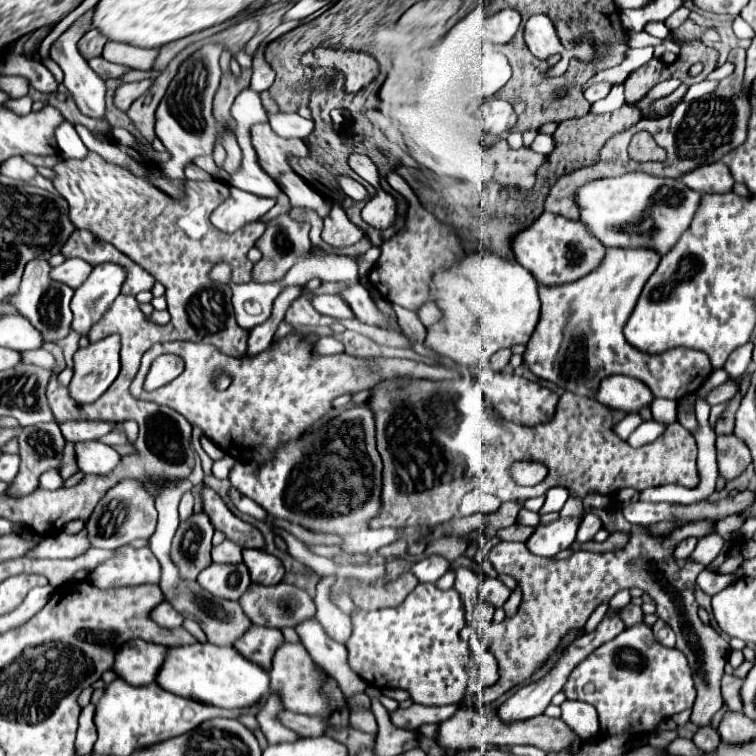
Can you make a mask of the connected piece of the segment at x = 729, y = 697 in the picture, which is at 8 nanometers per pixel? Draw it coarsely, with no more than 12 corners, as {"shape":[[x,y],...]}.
{"shape":[[723,676],[721,692],[731,712],[741,710],[741,680]]}

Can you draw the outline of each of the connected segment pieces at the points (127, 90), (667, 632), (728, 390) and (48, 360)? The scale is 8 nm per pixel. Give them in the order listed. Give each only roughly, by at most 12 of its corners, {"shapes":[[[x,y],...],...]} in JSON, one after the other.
{"shapes":[[[145,78],[121,84],[115,106],[127,110],[139,96],[147,94],[155,80]],[[661,618],[653,634],[663,646],[675,646],[675,634]],[[729,378],[711,390],[707,400],[727,404],[739,392],[737,382]],[[43,350],[25,352],[23,360],[39,368],[55,370],[53,354]]]}

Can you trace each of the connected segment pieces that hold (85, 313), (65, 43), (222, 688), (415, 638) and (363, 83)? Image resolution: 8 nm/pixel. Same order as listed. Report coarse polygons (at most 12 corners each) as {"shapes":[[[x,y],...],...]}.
{"shapes":[[[105,262],[75,290],[73,330],[87,332],[119,296],[127,270]],[[93,8],[51,46],[65,88],[81,112],[105,114],[105,82],[79,54],[77,42],[91,28]],[[169,648],[167,692],[219,708],[271,694],[269,672],[235,648]],[[419,584],[403,604],[355,606],[351,670],[427,706],[459,704],[473,656],[435,642],[467,610]],[[317,48],[303,56],[311,68],[345,76],[347,92],[365,90],[379,62],[363,52]]]}

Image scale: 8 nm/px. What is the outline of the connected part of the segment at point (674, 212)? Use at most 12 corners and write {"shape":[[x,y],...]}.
{"shape":[[643,172],[577,192],[607,248],[667,254],[701,194]]}

